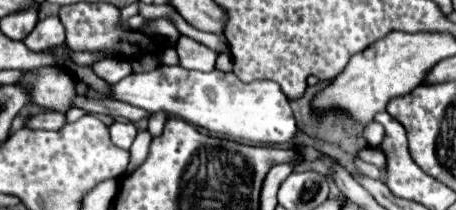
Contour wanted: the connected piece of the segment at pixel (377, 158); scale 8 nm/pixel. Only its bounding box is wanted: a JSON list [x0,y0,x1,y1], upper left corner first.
[357,146,386,172]

